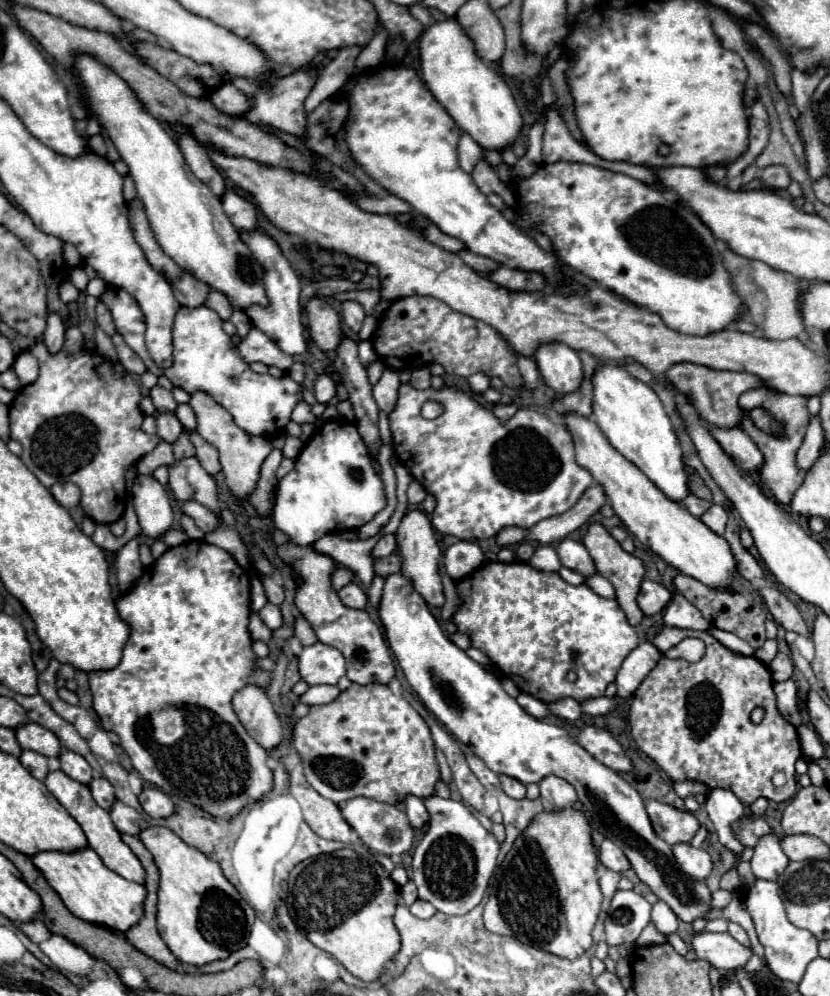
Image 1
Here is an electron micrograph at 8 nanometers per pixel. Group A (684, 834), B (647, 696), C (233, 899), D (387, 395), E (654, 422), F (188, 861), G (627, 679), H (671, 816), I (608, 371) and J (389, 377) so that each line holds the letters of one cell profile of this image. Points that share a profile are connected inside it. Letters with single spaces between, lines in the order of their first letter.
A H
B
C F
D J
E I
G

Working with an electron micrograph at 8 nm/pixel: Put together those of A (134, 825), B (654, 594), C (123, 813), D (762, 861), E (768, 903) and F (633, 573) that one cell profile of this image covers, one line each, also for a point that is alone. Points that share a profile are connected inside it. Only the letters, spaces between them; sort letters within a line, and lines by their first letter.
A C
B
D
E
F

